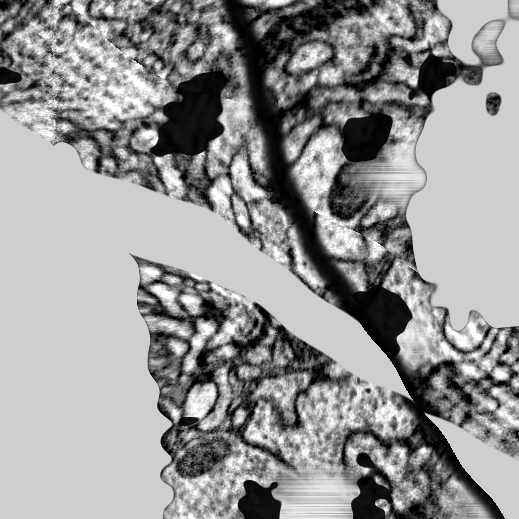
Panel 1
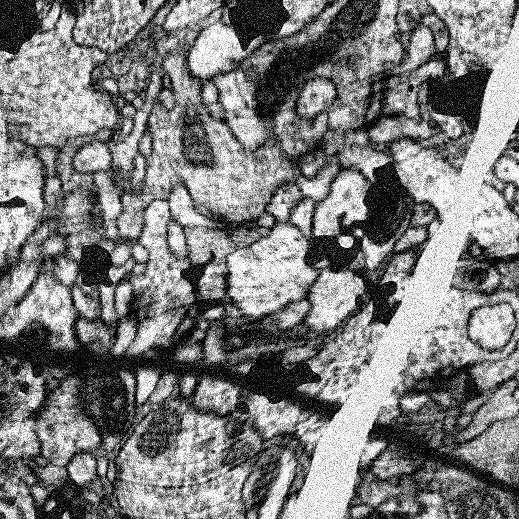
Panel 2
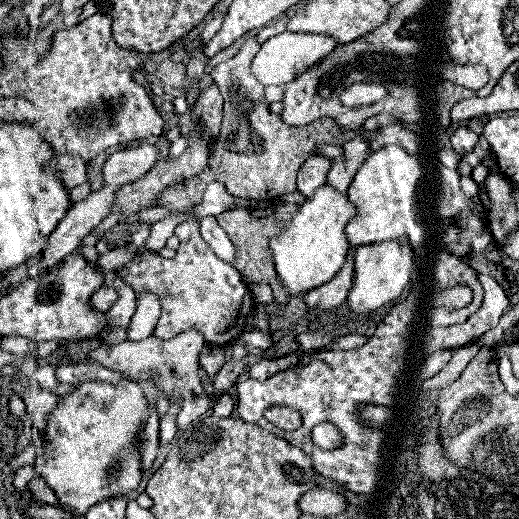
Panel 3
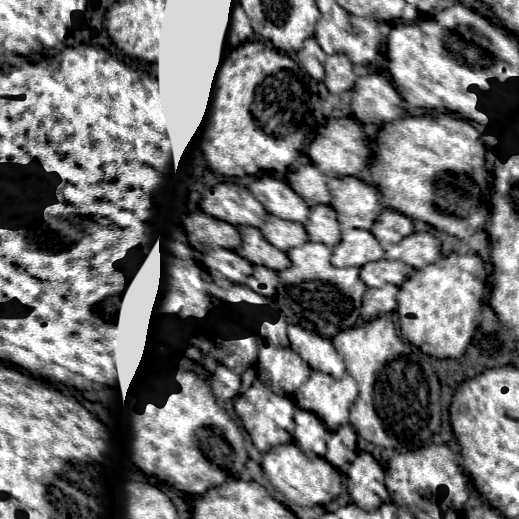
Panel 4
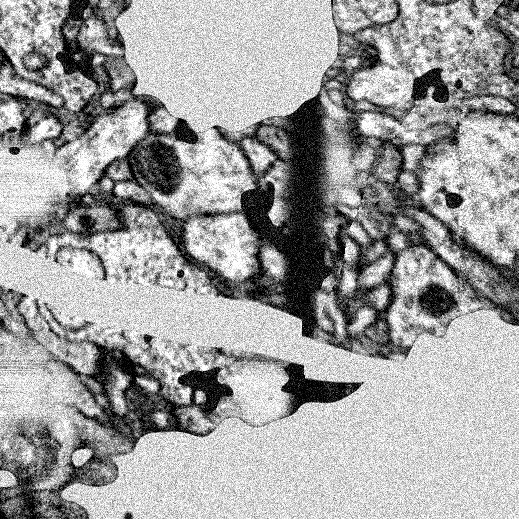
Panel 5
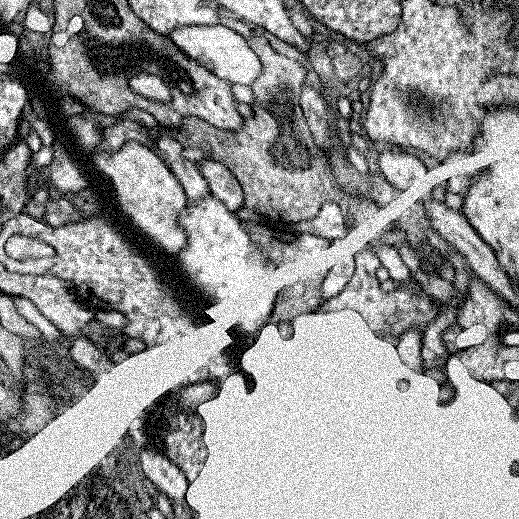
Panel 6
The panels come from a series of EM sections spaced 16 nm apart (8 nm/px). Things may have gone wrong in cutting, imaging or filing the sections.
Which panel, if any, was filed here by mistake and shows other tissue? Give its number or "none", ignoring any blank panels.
4

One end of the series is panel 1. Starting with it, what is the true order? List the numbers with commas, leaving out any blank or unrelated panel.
1, 2, 5, 6, 3

